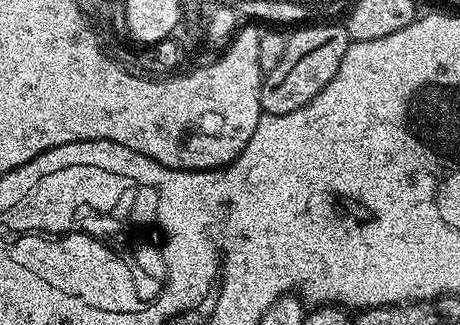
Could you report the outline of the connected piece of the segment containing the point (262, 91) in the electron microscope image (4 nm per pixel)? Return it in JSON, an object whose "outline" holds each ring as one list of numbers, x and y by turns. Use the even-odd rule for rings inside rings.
{"outline":[[307,24,290,31,281,64,263,76,259,89,259,109,263,114,284,114,301,108,309,99,317,96,317,92,321,92,325,84,333,80,333,76,337,76,349,45,347,28,343,24,327,25,331,24]]}

